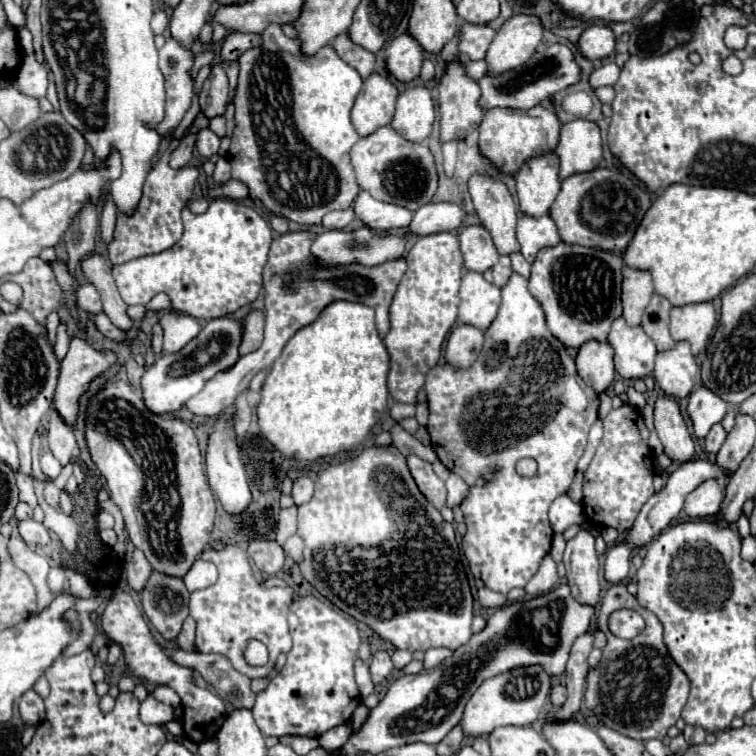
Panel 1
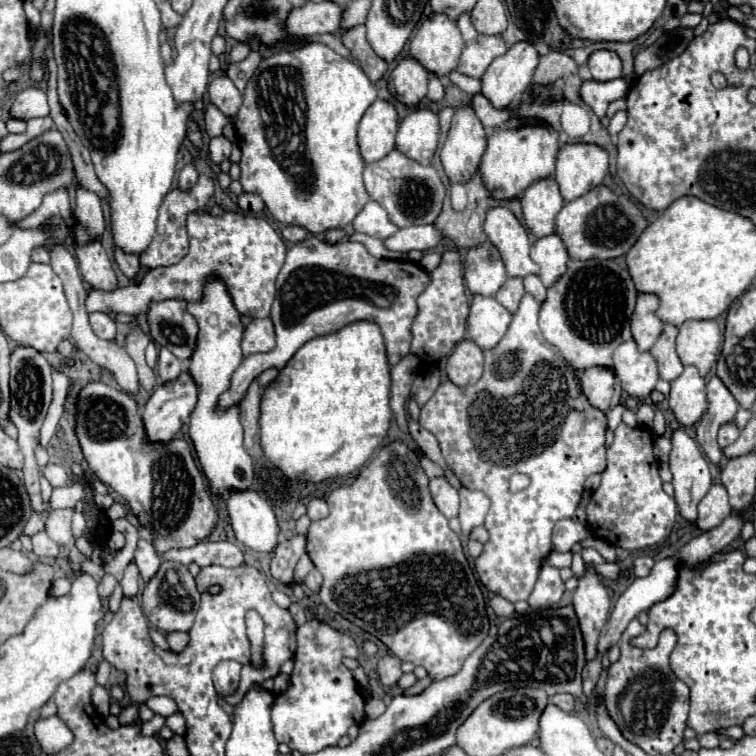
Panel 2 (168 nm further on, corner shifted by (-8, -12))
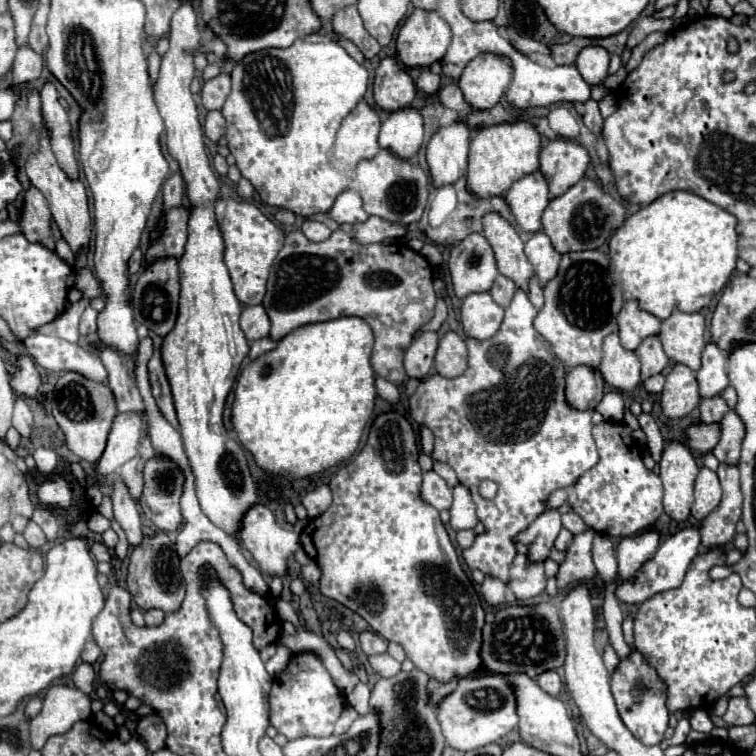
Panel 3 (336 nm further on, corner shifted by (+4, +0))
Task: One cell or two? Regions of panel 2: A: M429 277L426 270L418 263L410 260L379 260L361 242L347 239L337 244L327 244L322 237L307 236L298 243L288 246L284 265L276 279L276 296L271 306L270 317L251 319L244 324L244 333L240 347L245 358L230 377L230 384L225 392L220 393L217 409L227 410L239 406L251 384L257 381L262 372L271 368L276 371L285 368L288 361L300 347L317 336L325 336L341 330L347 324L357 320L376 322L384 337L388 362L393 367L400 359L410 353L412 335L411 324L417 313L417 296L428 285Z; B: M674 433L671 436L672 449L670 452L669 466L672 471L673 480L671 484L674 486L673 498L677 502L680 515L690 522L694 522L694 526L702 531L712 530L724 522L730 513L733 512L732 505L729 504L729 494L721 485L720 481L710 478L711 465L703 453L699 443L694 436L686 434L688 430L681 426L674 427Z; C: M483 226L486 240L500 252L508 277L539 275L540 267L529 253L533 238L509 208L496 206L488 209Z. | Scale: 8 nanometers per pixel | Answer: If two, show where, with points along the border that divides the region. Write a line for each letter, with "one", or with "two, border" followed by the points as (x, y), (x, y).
A: two, border (270, 317), (274, 328), (275, 344), (273, 348), (265, 352), (251, 353), (245, 357)
B: two, border (714, 481), (697, 503), (694, 521)
C: one

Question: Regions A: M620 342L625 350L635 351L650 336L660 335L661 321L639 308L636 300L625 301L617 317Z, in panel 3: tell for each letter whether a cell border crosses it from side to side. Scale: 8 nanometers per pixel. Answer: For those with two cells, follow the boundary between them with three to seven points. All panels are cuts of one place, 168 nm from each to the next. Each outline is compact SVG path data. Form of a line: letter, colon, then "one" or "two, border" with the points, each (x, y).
A: one

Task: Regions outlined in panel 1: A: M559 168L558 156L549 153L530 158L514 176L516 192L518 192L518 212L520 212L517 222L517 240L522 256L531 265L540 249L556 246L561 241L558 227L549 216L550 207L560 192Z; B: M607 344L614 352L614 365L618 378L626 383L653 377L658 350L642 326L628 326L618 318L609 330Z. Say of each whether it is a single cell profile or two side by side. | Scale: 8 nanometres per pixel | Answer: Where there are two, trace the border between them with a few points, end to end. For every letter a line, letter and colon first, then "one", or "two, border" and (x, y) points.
A: two, border (548, 214), (545, 213), (541, 216), (520, 215)
B: one

